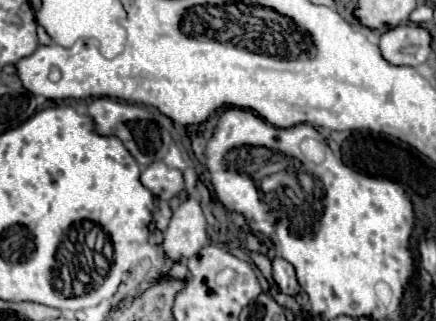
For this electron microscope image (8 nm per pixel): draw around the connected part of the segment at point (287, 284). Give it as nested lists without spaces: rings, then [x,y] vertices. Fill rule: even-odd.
[[[276,256],[272,260],[272,278],[274,278],[274,282],[278,284],[278,288],[284,294],[290,294],[290,296],[296,296],[298,294],[300,286],[298,286],[298,280],[296,280],[296,272],[294,272],[292,264],[286,262],[280,256]]]

